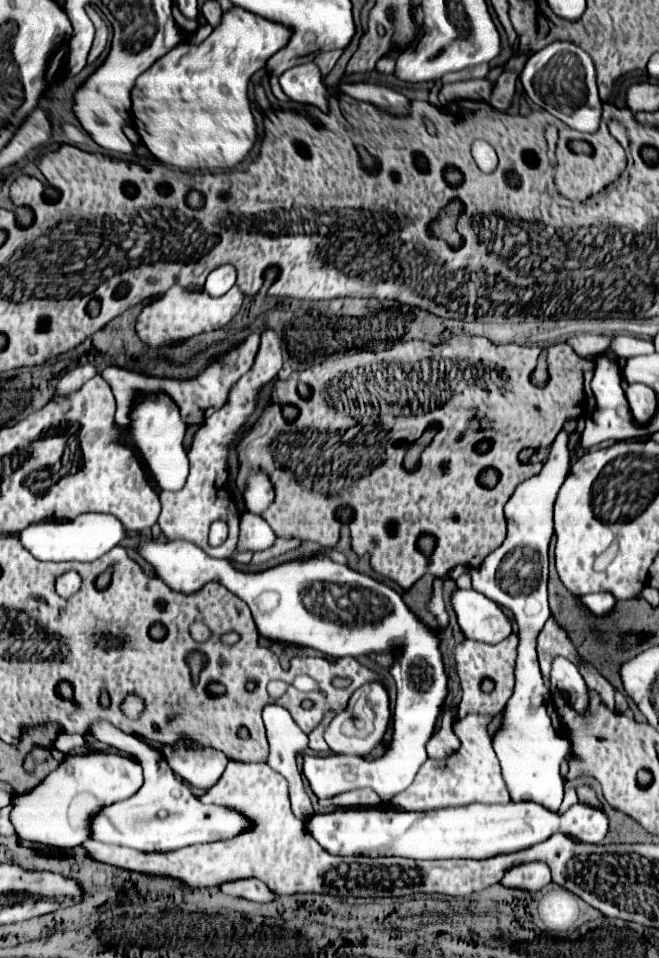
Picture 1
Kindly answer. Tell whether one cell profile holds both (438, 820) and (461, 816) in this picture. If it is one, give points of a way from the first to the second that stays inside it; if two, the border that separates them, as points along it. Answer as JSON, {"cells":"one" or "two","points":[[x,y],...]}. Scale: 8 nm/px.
{"cells":"one","points":[[449,820]]}

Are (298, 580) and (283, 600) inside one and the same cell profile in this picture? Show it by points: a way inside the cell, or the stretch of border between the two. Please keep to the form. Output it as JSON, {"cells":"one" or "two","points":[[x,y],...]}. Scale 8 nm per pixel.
{"cells":"one","points":[[287,589]]}

